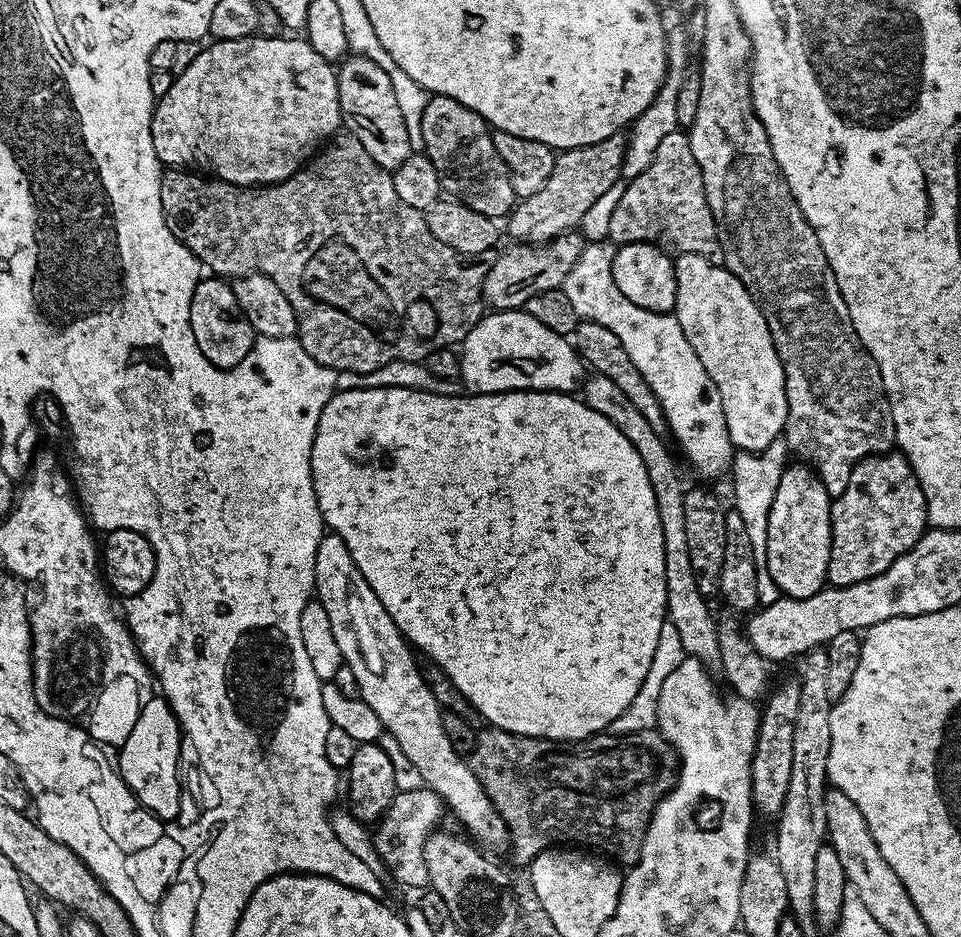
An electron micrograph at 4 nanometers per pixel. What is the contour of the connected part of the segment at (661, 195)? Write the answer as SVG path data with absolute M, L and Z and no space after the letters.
M683 131L667 134L649 168L629 179L626 185L628 189L621 191L608 231L617 245L655 244L676 254L689 252L709 258L725 255L717 213L708 202L702 170Z

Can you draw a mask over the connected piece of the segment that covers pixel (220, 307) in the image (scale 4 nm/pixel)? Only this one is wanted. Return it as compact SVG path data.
M204 278L197 284L190 302L190 326L194 330L198 350L202 350L204 357L216 368L237 368L245 363L258 339L246 314L239 308L233 285L224 278Z

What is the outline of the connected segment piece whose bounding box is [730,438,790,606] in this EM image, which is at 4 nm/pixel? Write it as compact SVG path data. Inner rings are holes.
M778 439L765 452L737 451L732 461L730 477L732 476L732 492L736 495L734 510L742 514L742 522L746 522L746 535L750 538L750 546L754 550L754 562L758 570L758 598L761 605L774 603L782 596L777 584L768 579L768 563L766 562L766 534L770 522L770 506L774 506L774 494L778 490L778 482L782 478L789 459L788 444L784 439Z

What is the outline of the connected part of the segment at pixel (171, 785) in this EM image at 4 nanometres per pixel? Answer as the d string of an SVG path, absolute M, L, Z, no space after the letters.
M152 703L135 722L132 732L125 742L124 774L128 777L131 789L139 792L139 798L159 813L160 818L172 818L176 812L176 780L174 765L176 756L176 726L174 715L164 704Z

